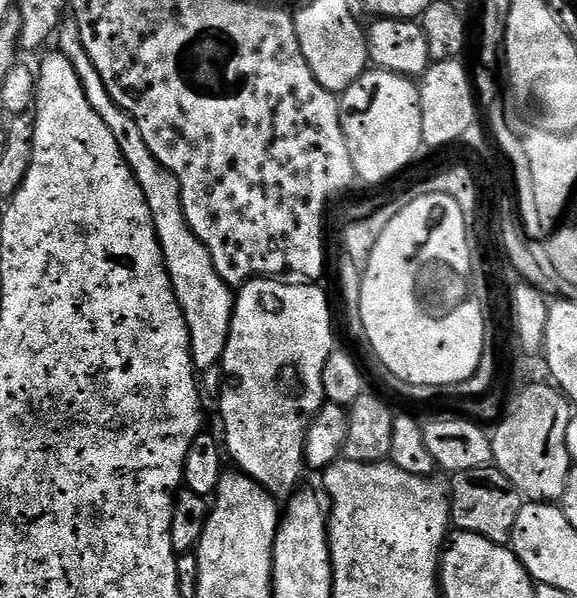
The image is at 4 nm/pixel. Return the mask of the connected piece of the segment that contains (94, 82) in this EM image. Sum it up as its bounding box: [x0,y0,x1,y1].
[56,17,234,373]

